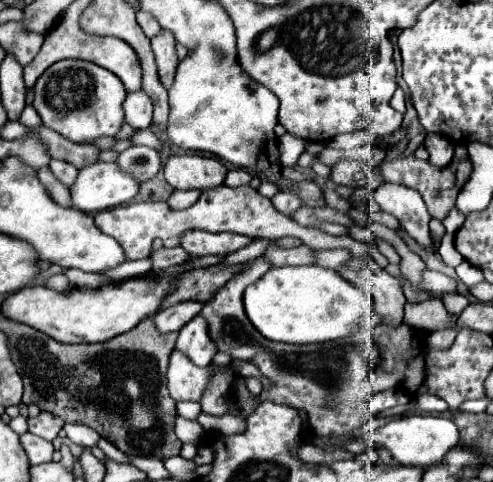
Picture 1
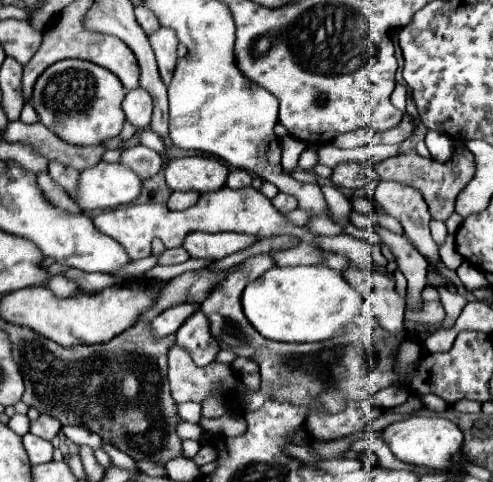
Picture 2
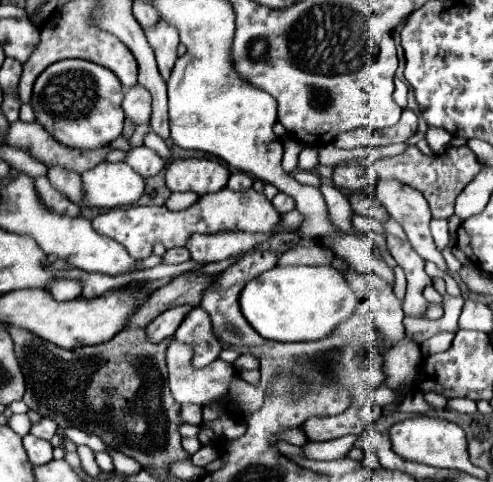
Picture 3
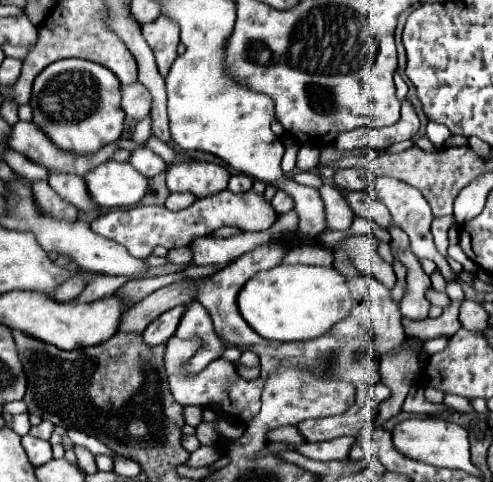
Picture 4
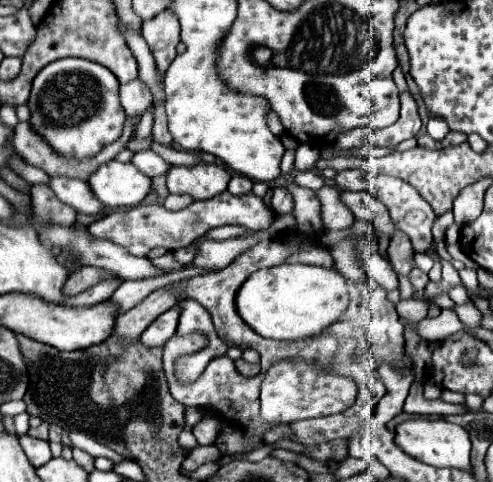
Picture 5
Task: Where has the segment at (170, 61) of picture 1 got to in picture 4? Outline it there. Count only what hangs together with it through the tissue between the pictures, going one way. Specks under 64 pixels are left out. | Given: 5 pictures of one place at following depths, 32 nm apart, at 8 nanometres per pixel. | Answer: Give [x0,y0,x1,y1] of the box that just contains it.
[142,14,180,76]

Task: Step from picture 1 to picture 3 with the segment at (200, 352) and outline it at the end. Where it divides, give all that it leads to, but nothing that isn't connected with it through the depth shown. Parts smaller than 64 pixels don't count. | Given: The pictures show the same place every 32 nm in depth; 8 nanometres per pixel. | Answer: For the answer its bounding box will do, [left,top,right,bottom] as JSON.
[174,304,222,368]

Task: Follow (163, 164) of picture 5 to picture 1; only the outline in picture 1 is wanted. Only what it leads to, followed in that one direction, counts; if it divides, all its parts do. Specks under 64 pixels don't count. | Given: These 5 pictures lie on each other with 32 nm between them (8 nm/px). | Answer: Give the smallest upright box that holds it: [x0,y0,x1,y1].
[116,146,162,182]

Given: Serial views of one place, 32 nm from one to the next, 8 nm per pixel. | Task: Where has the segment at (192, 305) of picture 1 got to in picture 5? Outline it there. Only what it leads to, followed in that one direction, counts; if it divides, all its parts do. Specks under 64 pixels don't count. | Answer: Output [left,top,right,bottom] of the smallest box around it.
[140,308,178,348]

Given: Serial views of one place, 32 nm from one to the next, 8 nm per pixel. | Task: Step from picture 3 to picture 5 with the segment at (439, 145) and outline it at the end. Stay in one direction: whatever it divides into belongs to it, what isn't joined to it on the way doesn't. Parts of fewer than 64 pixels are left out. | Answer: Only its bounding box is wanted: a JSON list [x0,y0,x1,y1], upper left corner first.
[428,116,448,140]

